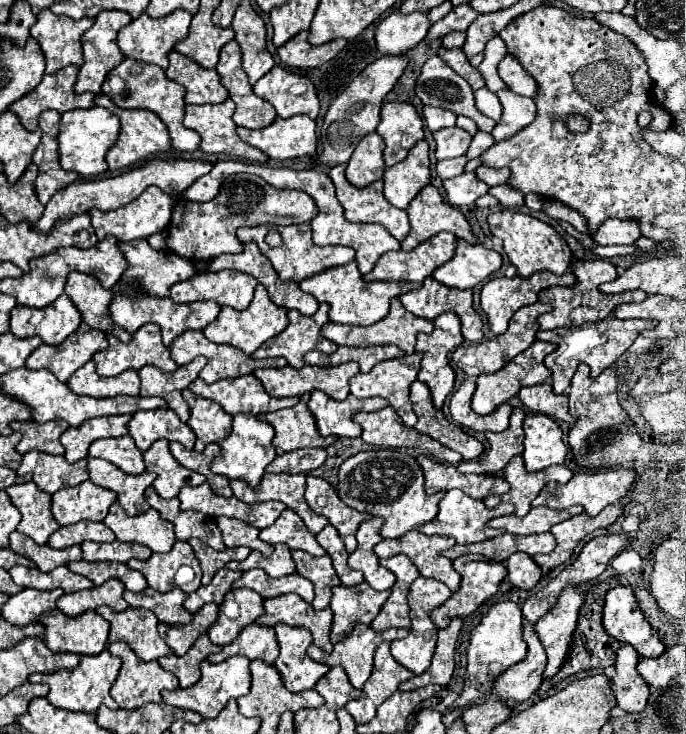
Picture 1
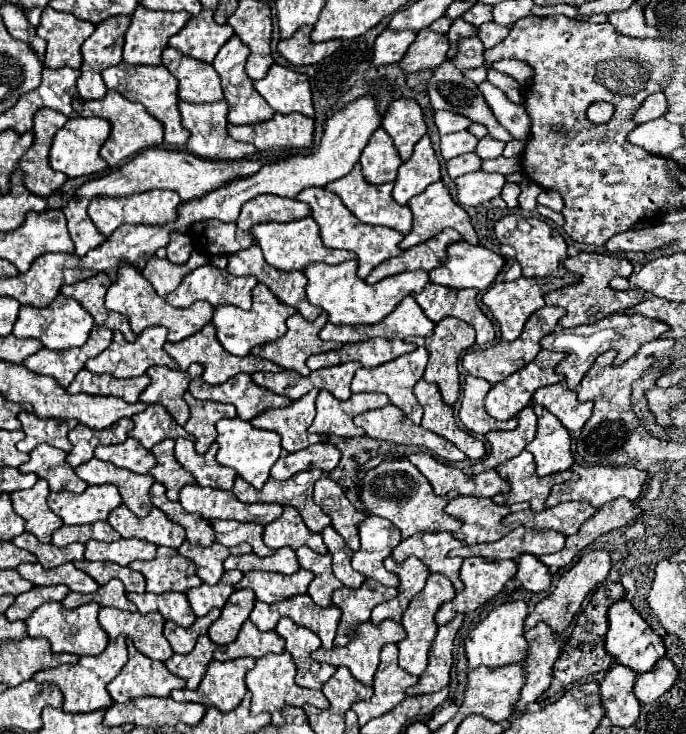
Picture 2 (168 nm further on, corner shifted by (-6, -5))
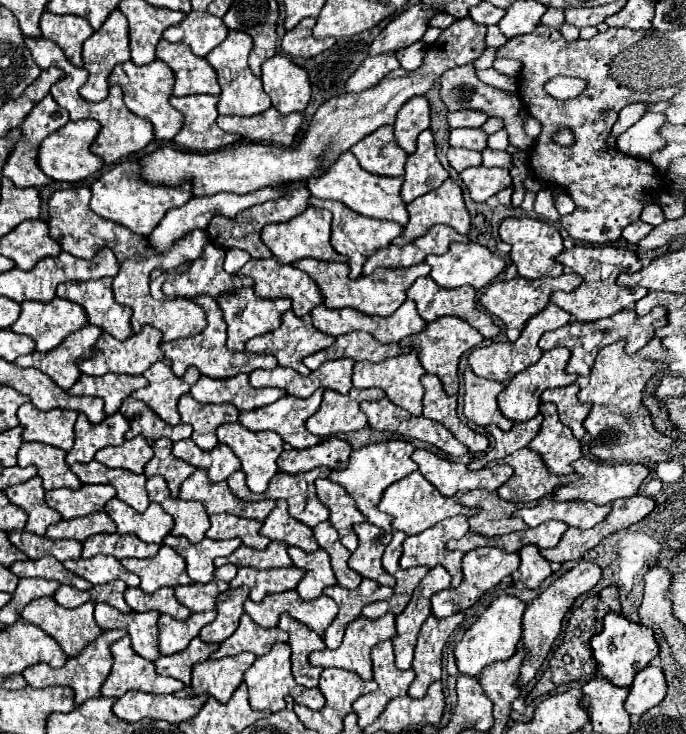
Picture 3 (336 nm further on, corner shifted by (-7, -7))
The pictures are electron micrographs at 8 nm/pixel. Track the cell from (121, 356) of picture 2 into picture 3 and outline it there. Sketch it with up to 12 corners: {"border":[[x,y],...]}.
{"border":[[144,326],[124,342],[104,332],[82,374],[144,374],[158,360],[160,330]]}

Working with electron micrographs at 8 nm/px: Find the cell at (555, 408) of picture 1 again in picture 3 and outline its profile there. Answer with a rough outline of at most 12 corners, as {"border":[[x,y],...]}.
{"border":[[578,386],[548,388],[542,402],[558,406],[560,422],[580,440],[590,404],[582,404]]}

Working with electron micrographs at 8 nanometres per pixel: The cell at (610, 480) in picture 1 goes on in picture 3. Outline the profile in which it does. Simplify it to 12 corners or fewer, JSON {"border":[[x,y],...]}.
{"border":[[578,460],[580,478],[554,500],[608,504],[636,496],[642,464]]}

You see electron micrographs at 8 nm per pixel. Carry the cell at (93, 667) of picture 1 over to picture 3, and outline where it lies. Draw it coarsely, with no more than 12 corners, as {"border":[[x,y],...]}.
{"border":[[108,630],[64,668],[34,664],[32,688],[68,686],[76,706],[100,698],[112,670],[110,646],[126,636]]}

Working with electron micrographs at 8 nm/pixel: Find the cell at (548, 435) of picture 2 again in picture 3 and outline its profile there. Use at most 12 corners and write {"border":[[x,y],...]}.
{"border":[[542,404],[538,436],[528,444],[552,474],[572,474],[580,442]]}

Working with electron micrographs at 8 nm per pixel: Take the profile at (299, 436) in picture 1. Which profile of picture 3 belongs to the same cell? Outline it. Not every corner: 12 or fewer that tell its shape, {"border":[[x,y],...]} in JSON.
{"border":[[322,392],[240,412],[248,430],[272,430],[296,450],[316,446],[306,420]]}

